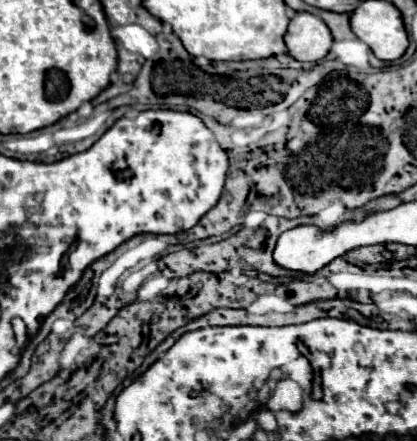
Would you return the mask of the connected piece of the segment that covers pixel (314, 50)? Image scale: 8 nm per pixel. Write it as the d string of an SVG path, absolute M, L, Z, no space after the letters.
M296 13L289 22L284 41L287 52L296 61L318 61L326 57L334 39L320 17L312 13Z

